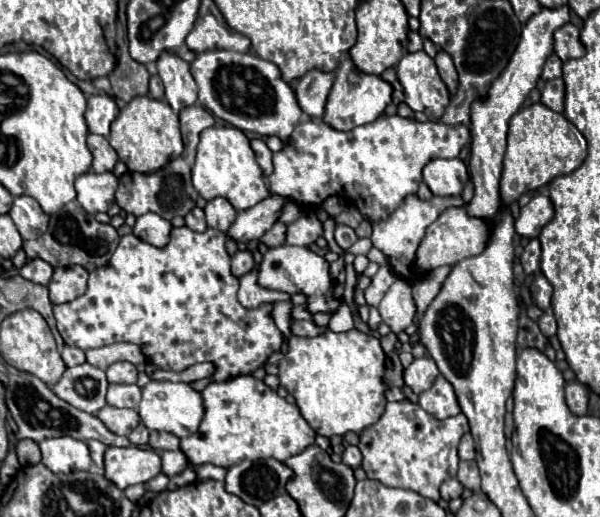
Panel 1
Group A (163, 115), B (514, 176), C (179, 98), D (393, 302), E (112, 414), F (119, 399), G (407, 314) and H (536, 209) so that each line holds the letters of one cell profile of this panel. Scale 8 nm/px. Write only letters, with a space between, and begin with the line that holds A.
A
B
C
D G
E
F
H

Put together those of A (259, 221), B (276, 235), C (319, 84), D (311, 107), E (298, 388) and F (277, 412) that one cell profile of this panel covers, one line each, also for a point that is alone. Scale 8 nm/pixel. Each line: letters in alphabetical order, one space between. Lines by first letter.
A
B
C D
E
F

